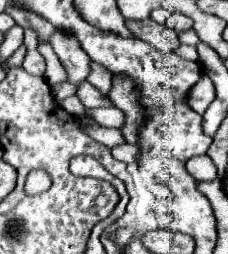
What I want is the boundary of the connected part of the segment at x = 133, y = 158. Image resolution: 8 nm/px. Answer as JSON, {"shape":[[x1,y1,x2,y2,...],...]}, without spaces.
{"shape":[[116,146,116,148,112,148,112,156,116,160,128,164,130,168,138,166,138,154,140,154,138,146]]}

